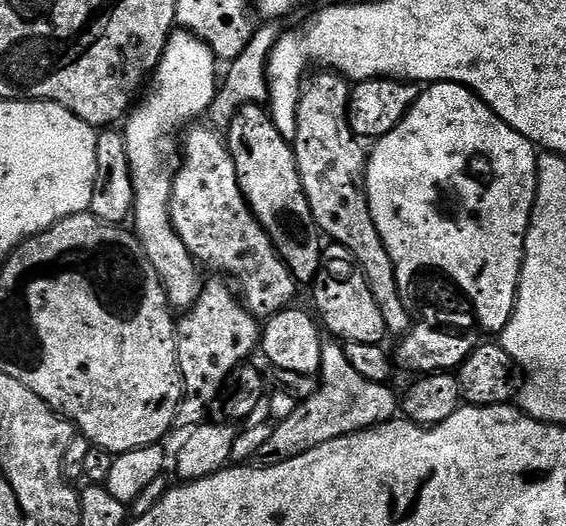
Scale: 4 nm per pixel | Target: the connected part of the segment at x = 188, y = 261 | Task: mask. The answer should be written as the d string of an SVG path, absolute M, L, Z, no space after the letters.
M174 30L155 72L149 79L147 96L134 106L123 123L123 138L129 154L130 173L134 179L135 208L131 217L133 232L141 243L153 271L167 292L167 303L175 311L186 311L199 297L200 266L171 223L173 164L177 143L171 140L175 129L186 126L210 110L219 90L218 60L212 49L187 30Z

